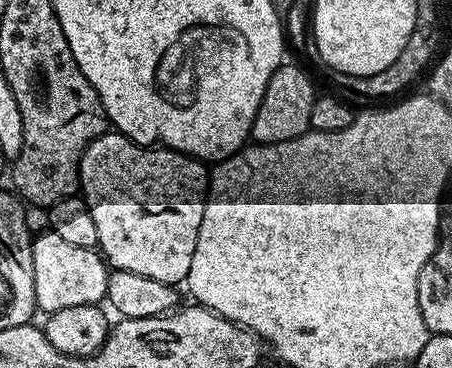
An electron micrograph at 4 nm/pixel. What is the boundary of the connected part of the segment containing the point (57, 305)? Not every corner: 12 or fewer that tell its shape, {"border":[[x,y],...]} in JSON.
{"border":[[44,229],[32,241],[41,312],[100,305],[109,264]]}

